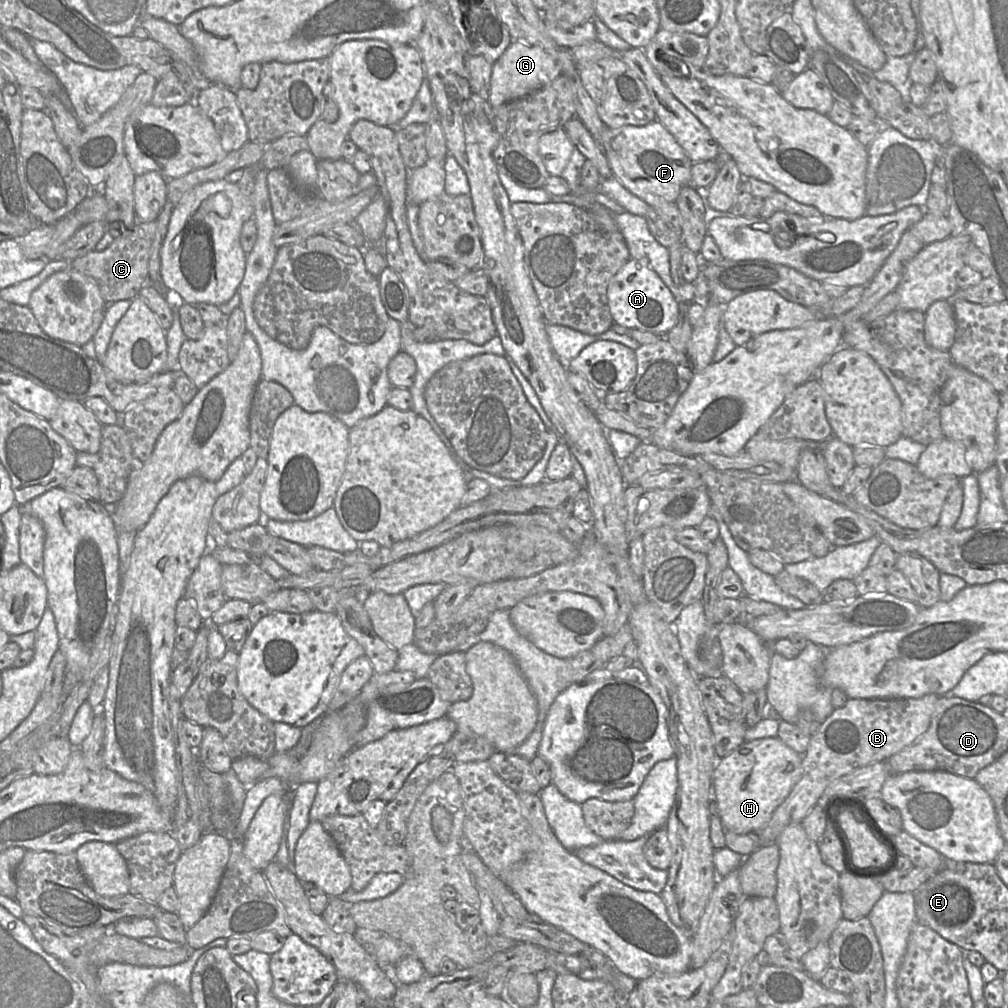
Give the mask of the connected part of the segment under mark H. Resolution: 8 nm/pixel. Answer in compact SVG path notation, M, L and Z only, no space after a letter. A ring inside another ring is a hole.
M778 737L744 741L737 749L719 759L712 777L712 792L724 830L736 834L759 832L801 778L802 759L803 755L785 745Z

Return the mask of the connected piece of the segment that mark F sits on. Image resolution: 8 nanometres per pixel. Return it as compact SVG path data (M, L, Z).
M657 120L644 126L605 126L601 143L613 177L649 206L676 202L682 187L691 183L692 162L674 137Z

